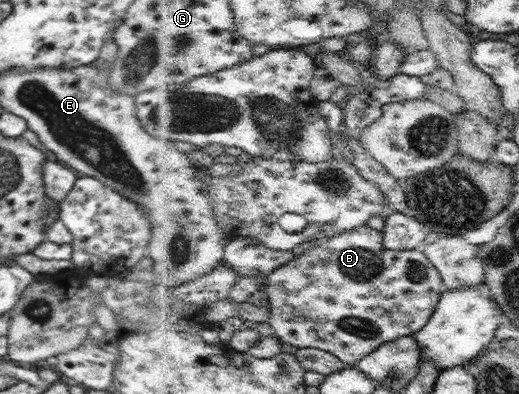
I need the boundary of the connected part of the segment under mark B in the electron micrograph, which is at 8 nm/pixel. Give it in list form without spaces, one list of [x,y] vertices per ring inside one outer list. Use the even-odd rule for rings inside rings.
[[[366,224],[322,241],[320,246],[294,257],[270,275],[266,292],[272,319],[267,322],[280,341],[298,349],[317,347],[334,352],[351,367],[376,352],[382,344],[414,336],[424,329],[434,317],[447,290],[441,271],[424,248],[390,250],[385,245],[385,234]]]

